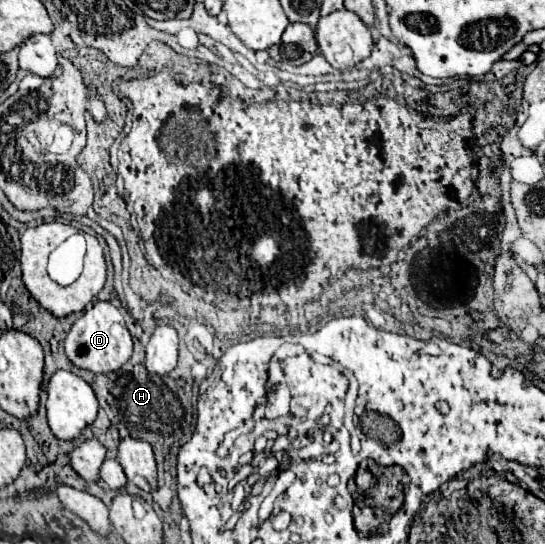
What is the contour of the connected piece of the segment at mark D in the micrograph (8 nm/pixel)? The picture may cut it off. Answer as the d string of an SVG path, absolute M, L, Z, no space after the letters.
M95 302L89 304L83 310L83 316L71 326L67 338L65 338L65 352L69 360L83 370L95 372L95 374L107 374L119 370L133 352L133 340L125 326L123 314L111 304L111 302Z

